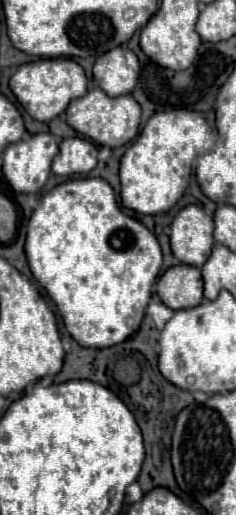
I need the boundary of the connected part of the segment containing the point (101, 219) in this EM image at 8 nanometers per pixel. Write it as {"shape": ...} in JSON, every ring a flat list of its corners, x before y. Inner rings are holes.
{"shape":[[75,178,49,190,29,218,25,254,31,274,55,302,67,332,85,348,109,348,137,332,163,264,153,232,119,210,115,192,103,178]]}

